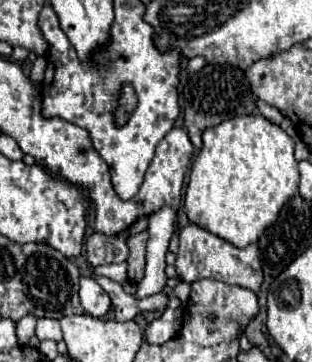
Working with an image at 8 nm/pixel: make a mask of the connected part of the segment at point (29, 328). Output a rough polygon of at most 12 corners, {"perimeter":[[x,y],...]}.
{"perimeter":[[25,315],[17,323],[19,343],[28,345],[35,335],[37,318]]}

